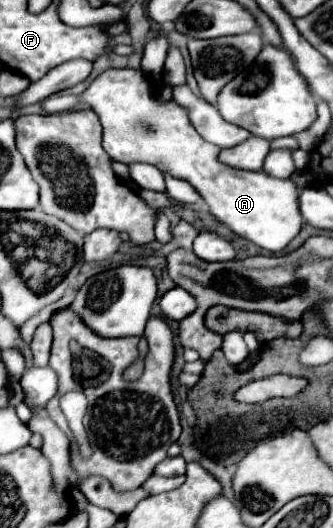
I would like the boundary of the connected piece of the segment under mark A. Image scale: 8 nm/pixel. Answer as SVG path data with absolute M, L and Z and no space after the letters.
M109 68L103 74L99 74L91 86L85 90L83 100L93 108L93 112L99 116L101 126L103 126L103 148L105 152L115 160L123 164L135 164L135 162L145 162L161 168L165 174L187 180L207 202L211 214L227 224L237 236L247 238L255 242L257 246L271 250L271 252L281 252L301 230L303 218L299 214L299 190L291 180L279 180L269 176L267 172L241 172L235 168L229 168L227 164L221 164L217 160L221 148L215 144L207 144L199 132L193 128L189 114L181 104L175 100L161 102L159 100L159 88L153 88L149 78L141 70L131 70L131 68Z

